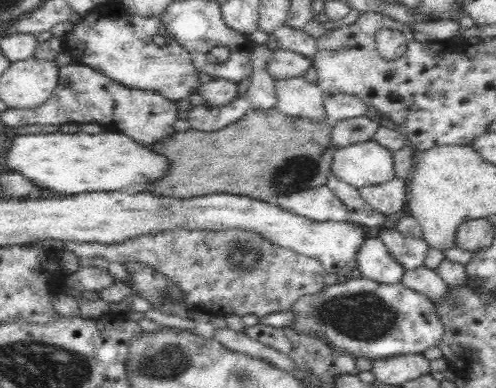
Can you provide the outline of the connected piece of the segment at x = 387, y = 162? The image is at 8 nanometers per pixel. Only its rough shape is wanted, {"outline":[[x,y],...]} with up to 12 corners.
{"outline":[[374,140],[336,148],[330,166],[357,189],[396,177]]}

